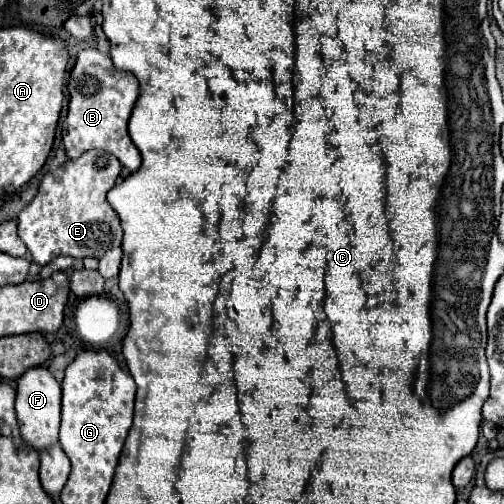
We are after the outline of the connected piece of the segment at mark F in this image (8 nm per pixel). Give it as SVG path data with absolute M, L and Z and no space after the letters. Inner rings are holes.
M47 367L29 369L17 385L15 411L21 427L21 435L29 447L35 451L45 451L59 441L59 425L61 425L61 387L55 377L47 371Z

